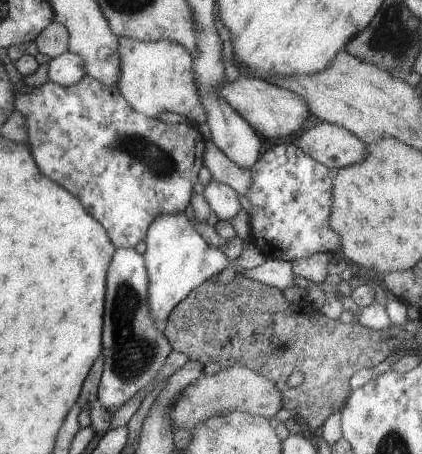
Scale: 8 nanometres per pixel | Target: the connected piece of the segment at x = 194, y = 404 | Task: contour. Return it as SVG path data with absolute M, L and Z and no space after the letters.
M244 366L222 368L217 374L198 376L195 382L183 390L180 400L170 412L172 430L193 430L199 423L211 417L220 417L227 413L239 411L248 415L261 415L275 420L275 415L282 406L281 390L269 378Z

